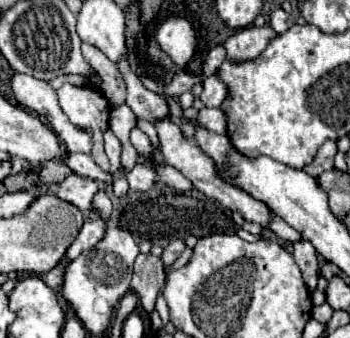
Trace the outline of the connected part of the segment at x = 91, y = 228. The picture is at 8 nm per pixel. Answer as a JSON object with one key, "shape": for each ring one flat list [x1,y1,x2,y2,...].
{"shape":[[93,211,87,213,85,217,85,225,81,227,77,239,71,243,71,247,67,249,67,259,75,259,79,257,83,251,87,251,89,247,93,247,97,241,103,239,105,235,105,223,97,223,97,219,93,219]]}

